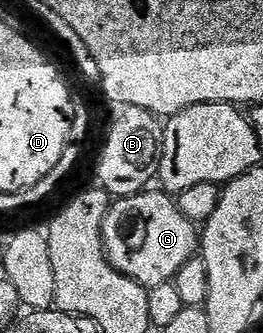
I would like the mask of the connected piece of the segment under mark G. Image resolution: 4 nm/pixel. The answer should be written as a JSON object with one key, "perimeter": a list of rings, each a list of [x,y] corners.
{"perimeter":[[[162,190],[151,191],[116,199],[103,223],[107,260],[145,289],[172,283],[177,270],[181,270],[181,266],[194,258],[201,248],[200,229],[181,214],[178,203]]]}

